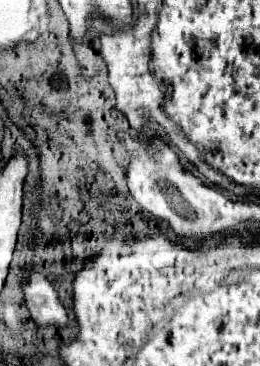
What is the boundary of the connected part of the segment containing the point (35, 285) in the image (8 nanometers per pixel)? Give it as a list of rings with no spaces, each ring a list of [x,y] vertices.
[[[28,274],[28,278],[22,280],[22,292],[24,304],[34,322],[66,326],[66,310],[44,274]]]

